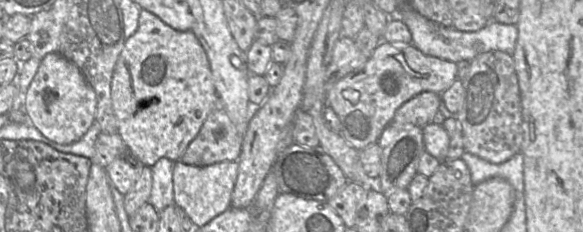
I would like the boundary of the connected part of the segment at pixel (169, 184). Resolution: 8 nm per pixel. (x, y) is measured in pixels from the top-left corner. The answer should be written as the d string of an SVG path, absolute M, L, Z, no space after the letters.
M161 158L152 167L152 189L148 200L159 213L174 204L173 171L175 162Z

